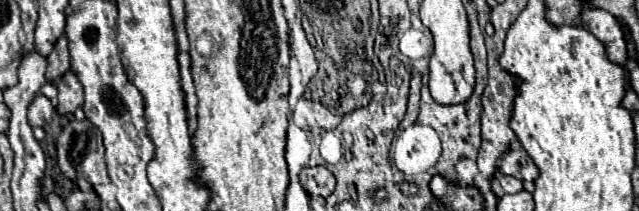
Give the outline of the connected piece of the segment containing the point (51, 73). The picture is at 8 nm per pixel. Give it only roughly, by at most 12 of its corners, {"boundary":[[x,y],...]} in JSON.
{"boundary":[[61,36],[47,56],[47,82],[69,70],[67,36]]}

